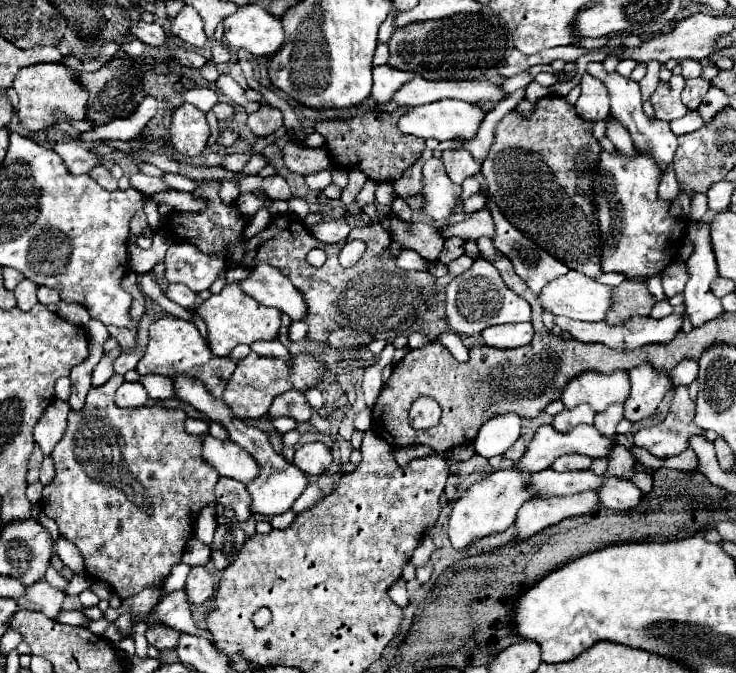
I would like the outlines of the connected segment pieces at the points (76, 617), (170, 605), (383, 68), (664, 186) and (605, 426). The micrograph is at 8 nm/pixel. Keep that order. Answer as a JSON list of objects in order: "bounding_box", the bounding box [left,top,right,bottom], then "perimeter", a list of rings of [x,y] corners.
[{"bounding_box":[56,611,88,627],"perimeter":[[[62,611],[60,615],[56,615],[56,621],[64,625],[82,625],[82,627],[88,625],[88,619],[84,619],[80,611]]]},{"bounding_box":[140,589,210,641],"perimeter":[[[184,589],[180,591],[172,591],[166,593],[144,617],[140,617],[144,623],[148,623],[148,627],[154,625],[166,625],[172,627],[176,631],[190,631],[192,635],[202,635],[210,641],[210,631],[206,629],[198,629],[192,621],[190,615],[190,605],[186,603],[186,593]]]},{"bounding_box":[372,65,412,105],"perimeter":[[[380,65],[374,67],[374,85],[372,85],[372,97],[376,99],[378,105],[388,103],[390,95],[394,95],[394,91],[398,91],[398,87],[402,87],[402,83],[410,81],[412,75],[408,71],[398,71],[390,65]]]},{"bounding_box":[660,163,680,199],"perimeter":[[[670,163],[662,175],[662,183],[660,183],[660,195],[662,199],[674,199],[680,191],[678,191],[678,181],[676,181],[676,173],[674,173],[674,163]]]},{"bounding_box":[596,405,624,435],"perimeter":[[[610,405],[606,411],[596,415],[596,429],[602,431],[602,435],[616,435],[616,425],[624,417],[624,405]]]}]

